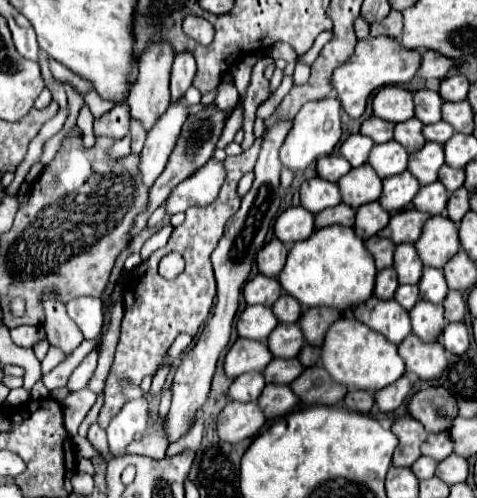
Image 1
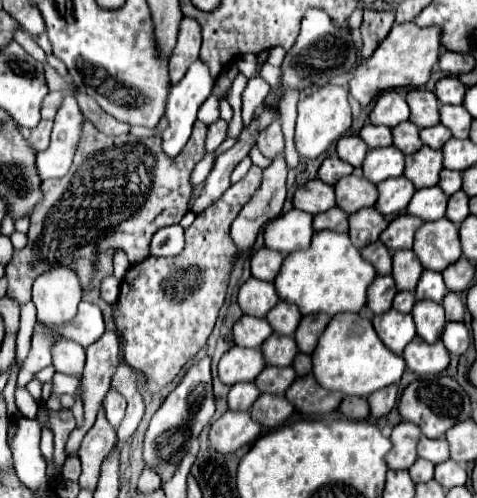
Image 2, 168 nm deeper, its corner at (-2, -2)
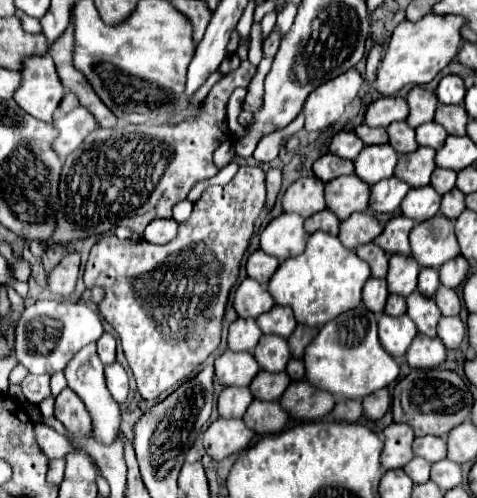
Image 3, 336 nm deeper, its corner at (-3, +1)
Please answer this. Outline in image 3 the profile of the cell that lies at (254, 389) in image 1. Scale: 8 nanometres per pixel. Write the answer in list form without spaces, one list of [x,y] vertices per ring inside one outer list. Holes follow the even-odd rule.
[[[240,386],[224,388],[222,394],[218,396],[218,412],[224,418],[242,418],[252,400],[254,396],[248,388],[240,388]]]

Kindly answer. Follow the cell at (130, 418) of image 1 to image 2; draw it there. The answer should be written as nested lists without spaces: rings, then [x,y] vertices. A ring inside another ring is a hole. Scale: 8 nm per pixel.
[[[109,389],[107,397],[103,399],[103,407],[105,407],[105,413],[107,413],[109,423],[111,423],[113,427],[119,427],[119,423],[121,423],[123,417],[125,417],[125,407],[127,407],[125,397],[123,397],[119,391]]]

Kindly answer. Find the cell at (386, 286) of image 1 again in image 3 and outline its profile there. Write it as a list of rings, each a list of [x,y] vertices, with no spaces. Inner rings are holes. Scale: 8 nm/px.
[[[368,278],[362,290],[362,302],[374,314],[382,314],[388,298],[388,284],[384,278]]]

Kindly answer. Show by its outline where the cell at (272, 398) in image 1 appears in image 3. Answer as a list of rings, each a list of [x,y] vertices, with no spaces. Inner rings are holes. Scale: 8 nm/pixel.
[[[254,400],[244,414],[244,422],[248,422],[248,428],[256,434],[276,434],[286,426],[288,412],[280,406],[280,402]]]

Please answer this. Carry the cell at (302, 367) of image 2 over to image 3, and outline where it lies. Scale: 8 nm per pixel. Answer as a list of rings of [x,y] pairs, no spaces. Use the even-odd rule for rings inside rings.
[[[292,358],[292,362],[288,362],[286,366],[286,372],[292,380],[302,380],[306,376],[306,368],[304,368],[304,362],[298,360],[298,358]]]

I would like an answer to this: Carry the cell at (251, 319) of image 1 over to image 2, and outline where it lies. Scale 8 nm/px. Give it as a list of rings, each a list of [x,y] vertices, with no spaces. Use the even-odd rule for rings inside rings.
[[[243,315],[233,325],[233,339],[239,347],[261,347],[263,341],[271,335],[271,325],[261,317]]]

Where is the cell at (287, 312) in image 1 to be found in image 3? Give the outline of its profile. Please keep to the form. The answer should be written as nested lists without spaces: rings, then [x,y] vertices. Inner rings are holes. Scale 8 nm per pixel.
[[[274,306],[270,312],[256,318],[264,334],[278,334],[282,338],[288,338],[296,328],[296,318],[290,306]]]

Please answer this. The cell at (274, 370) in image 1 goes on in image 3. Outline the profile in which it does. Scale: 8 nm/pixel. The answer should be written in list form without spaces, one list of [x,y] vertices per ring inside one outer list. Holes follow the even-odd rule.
[[[260,370],[260,374],[256,374],[256,378],[250,384],[250,390],[258,400],[278,400],[288,388],[288,384],[290,376],[286,372]]]

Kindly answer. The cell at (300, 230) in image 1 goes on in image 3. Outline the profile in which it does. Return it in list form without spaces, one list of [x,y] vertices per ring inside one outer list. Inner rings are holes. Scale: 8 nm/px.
[[[284,212],[262,230],[260,248],[282,262],[302,254],[306,248],[306,238],[304,218],[294,212]]]

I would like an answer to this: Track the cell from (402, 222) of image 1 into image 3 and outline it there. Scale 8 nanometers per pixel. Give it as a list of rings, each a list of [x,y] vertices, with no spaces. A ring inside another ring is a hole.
[[[394,216],[382,230],[382,234],[374,240],[386,254],[410,254],[408,234],[414,228],[412,218]]]

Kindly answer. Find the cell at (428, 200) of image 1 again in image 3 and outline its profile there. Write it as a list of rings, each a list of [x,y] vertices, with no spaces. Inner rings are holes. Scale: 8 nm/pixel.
[[[420,186],[420,188],[410,188],[400,210],[404,216],[412,218],[414,222],[422,222],[438,214],[440,202],[442,196],[432,186]]]

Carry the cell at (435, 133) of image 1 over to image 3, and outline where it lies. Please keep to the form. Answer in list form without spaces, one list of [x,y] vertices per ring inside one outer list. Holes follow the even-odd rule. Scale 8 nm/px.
[[[430,122],[430,124],[424,124],[424,126],[416,128],[416,140],[418,140],[418,144],[420,146],[430,146],[434,150],[438,150],[444,144],[446,136],[448,136],[448,132],[438,122]]]

